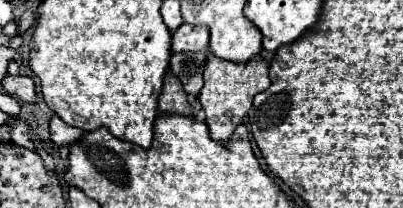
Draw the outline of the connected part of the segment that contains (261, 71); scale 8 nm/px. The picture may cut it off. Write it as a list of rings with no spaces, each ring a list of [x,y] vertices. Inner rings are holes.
[[[207,52],[207,66],[203,72],[205,86],[199,94],[199,100],[203,104],[203,110],[207,114],[207,126],[211,132],[211,138],[217,142],[227,142],[229,136],[233,134],[235,126],[239,126],[245,118],[245,114],[251,108],[253,96],[267,90],[271,80],[269,80],[269,62],[261,56],[253,56],[251,62],[237,64],[229,62],[223,58],[217,58],[215,54]]]

